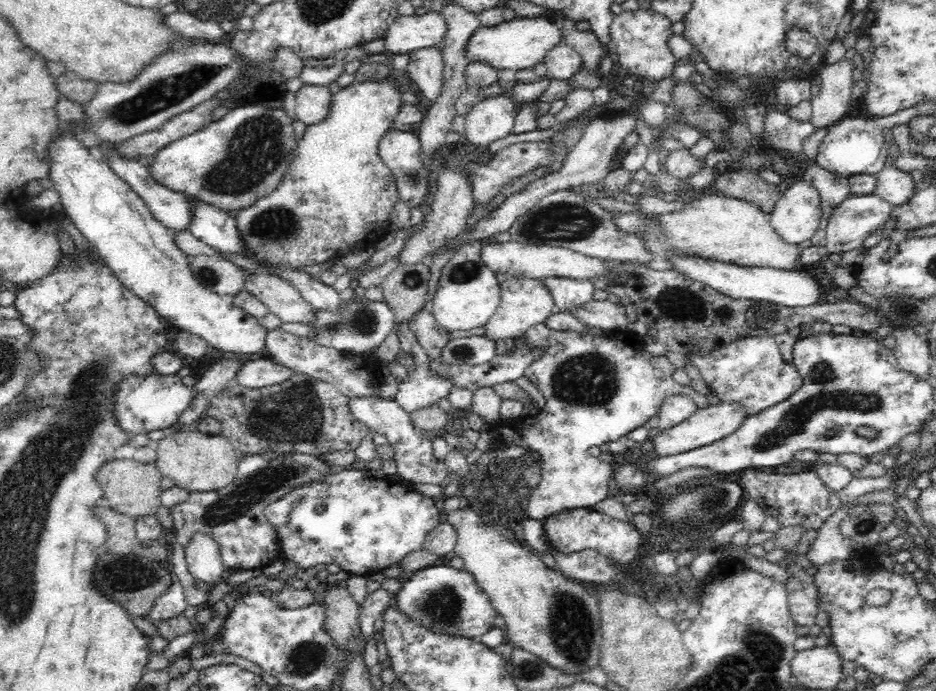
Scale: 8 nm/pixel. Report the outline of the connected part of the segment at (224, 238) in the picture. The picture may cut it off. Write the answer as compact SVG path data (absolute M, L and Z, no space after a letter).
M190 197L190 201L194 205L190 232L212 248L244 257L246 245L242 243L240 231L236 227L236 219L229 216L226 211L203 203L194 197Z

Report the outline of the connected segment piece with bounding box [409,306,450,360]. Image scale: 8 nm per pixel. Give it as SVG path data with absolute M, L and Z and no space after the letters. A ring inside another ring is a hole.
M430 306L418 309L409 318L409 327L419 346L432 360L441 356L444 346L450 340L450 334L440 328Z

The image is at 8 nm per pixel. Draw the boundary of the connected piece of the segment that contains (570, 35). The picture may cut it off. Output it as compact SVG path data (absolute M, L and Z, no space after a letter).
M573 28L563 34L560 42L574 48L581 57L581 65L590 69L594 74L598 72L600 60L607 54L602 49L602 43L598 41L598 37L591 30L580 31Z

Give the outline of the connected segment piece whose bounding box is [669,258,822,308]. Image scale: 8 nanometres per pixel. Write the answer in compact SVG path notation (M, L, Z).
M671 258L673 268L686 273L690 279L700 281L714 290L742 300L771 301L783 307L814 307L822 302L822 290L818 282L806 274L806 269L777 269L770 267L741 266L700 258Z

